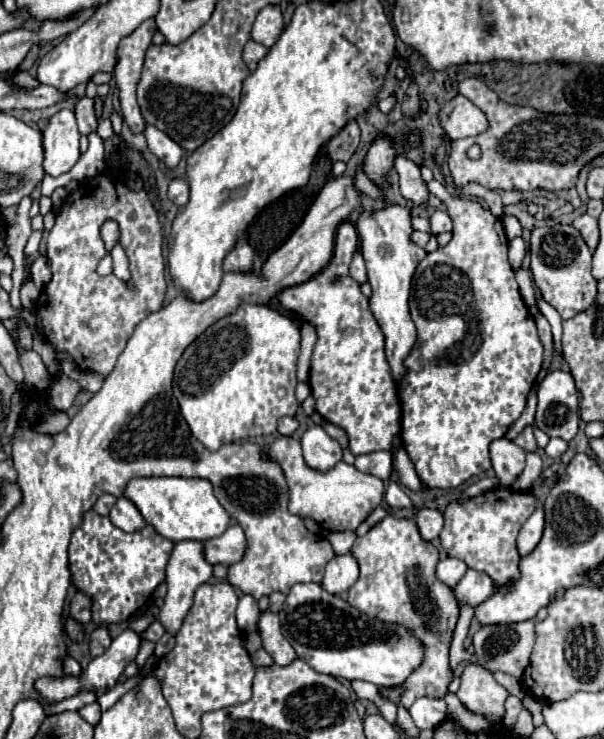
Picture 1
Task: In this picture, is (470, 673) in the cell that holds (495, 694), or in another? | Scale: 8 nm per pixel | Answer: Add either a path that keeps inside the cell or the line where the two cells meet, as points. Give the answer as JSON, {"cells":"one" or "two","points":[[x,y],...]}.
{"cells":"one","points":[[486,681]]}

